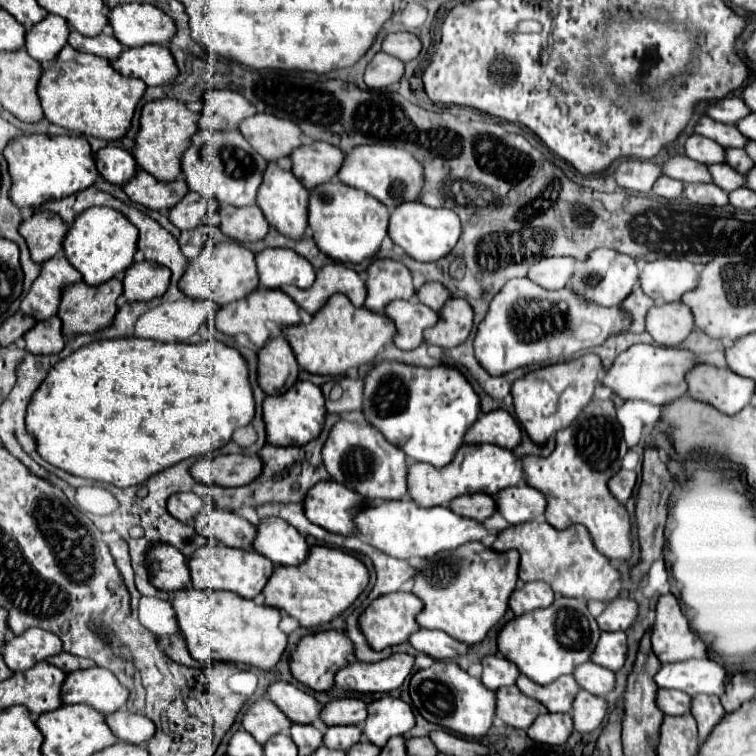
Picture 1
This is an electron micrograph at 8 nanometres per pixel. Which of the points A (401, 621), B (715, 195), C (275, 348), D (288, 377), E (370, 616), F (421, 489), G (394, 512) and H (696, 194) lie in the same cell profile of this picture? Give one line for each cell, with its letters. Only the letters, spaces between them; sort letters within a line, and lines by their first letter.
A E
B H
C D
F
G

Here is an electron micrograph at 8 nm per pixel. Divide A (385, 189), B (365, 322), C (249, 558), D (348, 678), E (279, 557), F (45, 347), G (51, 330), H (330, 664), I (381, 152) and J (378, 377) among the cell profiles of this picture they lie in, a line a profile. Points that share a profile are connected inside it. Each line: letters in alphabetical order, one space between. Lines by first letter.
A I
B
C
D
E
F G
H
J

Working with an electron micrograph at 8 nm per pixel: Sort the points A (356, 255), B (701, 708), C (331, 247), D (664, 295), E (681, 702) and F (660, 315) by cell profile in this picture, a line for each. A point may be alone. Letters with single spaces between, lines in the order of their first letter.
A C
B
D
E
F

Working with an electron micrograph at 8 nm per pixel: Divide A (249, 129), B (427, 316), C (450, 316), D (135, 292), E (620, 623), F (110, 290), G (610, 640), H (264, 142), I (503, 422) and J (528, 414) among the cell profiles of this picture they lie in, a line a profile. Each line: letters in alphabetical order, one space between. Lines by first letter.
A H
B
C
D
E
F
G
I
J

